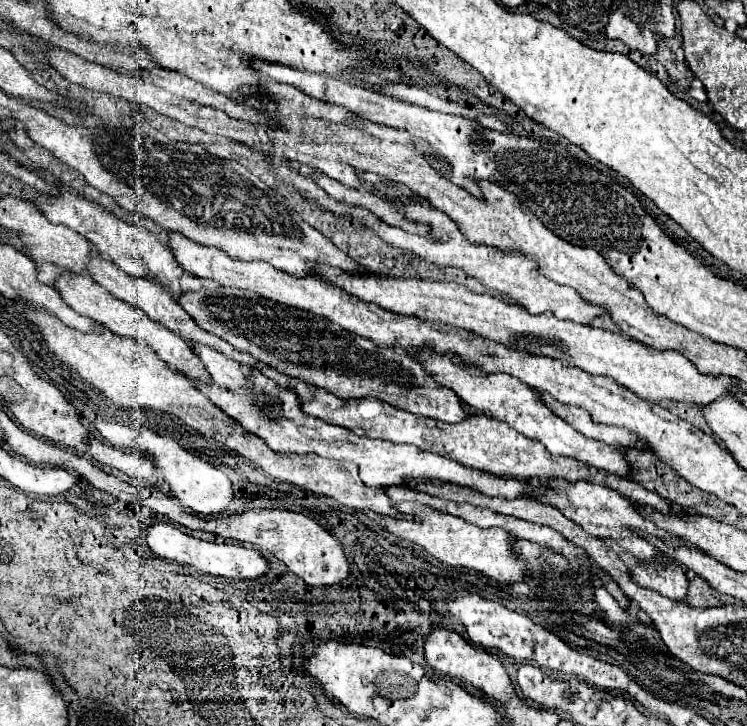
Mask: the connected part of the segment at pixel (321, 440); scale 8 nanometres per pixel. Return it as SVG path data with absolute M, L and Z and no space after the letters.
M187 340L191 350L197 354L197 358L203 362L209 382L189 378L193 388L197 392L203 392L215 408L231 416L243 430L259 436L267 446L271 446L275 452L293 452L293 454L317 454L331 460L349 460L359 466L359 476L365 486L371 488L389 488L399 486L403 476L429 476L439 478L453 484L463 484L469 488L475 488L487 496L501 496L501 498L525 498L529 492L527 484L519 480L499 480L493 474L479 472L461 464L455 464L455 460L447 460L443 456L435 456L431 452L423 452L415 448L413 444L393 444L385 440L371 440L365 436L357 436L347 428L339 428L335 424L323 422L315 416L309 416L301 410L301 398L293 388L279 386L275 380L263 376L255 366L235 362L227 358L225 354L217 352L215 348L209 348L205 344L199 344L195 340Z

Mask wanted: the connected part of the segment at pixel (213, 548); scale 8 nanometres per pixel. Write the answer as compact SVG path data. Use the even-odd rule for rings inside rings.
M157 522L155 526L151 526L149 534L147 534L147 540L149 540L149 546L155 554L167 554L167 560L173 560L177 564L193 566L195 570L199 570L203 574L237 578L237 580L255 580L255 578L261 578L269 572L267 558L261 556L261 552L257 552L257 550L249 550L249 548L235 546L235 544L207 542L207 540L183 534L179 528L171 526L171 524L165 524L165 522Z

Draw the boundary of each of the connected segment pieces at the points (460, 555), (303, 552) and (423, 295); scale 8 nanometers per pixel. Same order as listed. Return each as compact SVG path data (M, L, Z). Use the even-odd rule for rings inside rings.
M399 502L393 508L401 514L413 514L417 520L395 520L391 516L383 516L383 528L401 540L409 540L409 542L421 546L429 556L437 558L439 562L453 566L453 568L463 566L463 568L475 570L483 576L495 578L505 584L525 580L525 572L523 572L525 562L511 554L511 536L503 528L487 528L485 530L485 528L469 524L457 516L433 510L433 508L417 504L417 502Z
M181 508L171 510L167 514L169 520L175 520L177 524L189 528L189 530L203 530L217 534L225 540L237 540L253 544L257 550L271 552L275 558L279 558L293 574L297 574L301 580L305 580L307 586L333 586L341 580L351 576L351 564L347 560L347 554L343 546L333 538L323 526L319 526L315 520L307 518L305 514L287 512L287 510L249 510L235 516L221 516L221 518L199 518L197 514L185 512Z
M313 266L313 274L329 280L331 284L351 292L351 296L359 296L359 300L367 300L387 308L389 312L401 316L417 316L421 320L431 320L439 324L451 324L457 328L465 328L483 338L505 344L511 350L519 350L531 356L549 356L561 360L563 364L577 366L589 374L611 376L617 384L629 388L639 398L647 402L659 402L661 398L685 400L697 406L707 406L721 396L731 394L731 380L727 376L705 376L697 372L697 368L681 354L673 350L655 350L651 346L643 346L637 340L631 340L623 334L607 332L603 328L583 326L571 320L557 320L551 312L545 314L529 314L521 304L507 302L505 298L475 294L467 286L457 282L431 282L431 280L415 280L415 278L393 278L371 272L371 276L351 276L351 272L341 272L341 268L331 266Z

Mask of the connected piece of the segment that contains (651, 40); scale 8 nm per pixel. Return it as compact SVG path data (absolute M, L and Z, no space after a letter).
M613 12L607 22L607 36L623 40L629 48L639 50L643 54L655 54L657 52L657 40L655 34L649 30L641 30L633 20L629 20L621 12Z

